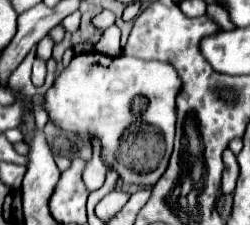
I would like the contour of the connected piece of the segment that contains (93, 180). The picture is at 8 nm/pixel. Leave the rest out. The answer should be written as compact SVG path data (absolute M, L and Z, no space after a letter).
M93 140L93 158L87 160L83 168L83 182L89 190L97 190L103 186L103 164L101 164L100 146L97 140Z

